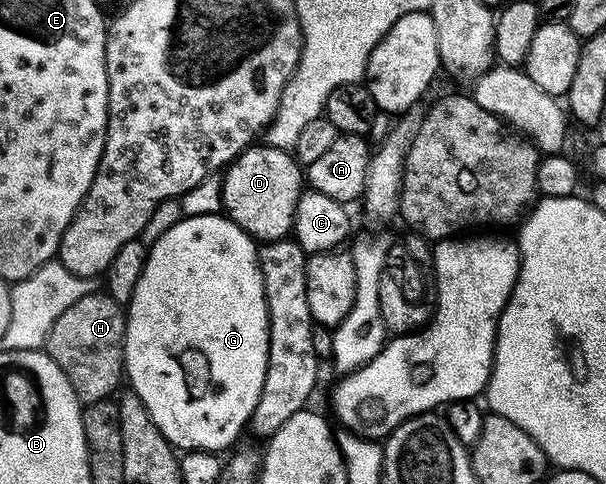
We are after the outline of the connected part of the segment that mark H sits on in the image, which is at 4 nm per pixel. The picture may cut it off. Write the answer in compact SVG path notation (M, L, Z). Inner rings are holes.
M90 291L63 311L45 340L44 352L55 359L67 379L71 379L71 387L75 387L82 406L110 400L118 392L117 384L123 381L125 372L126 316L123 306L115 303L108 293Z

